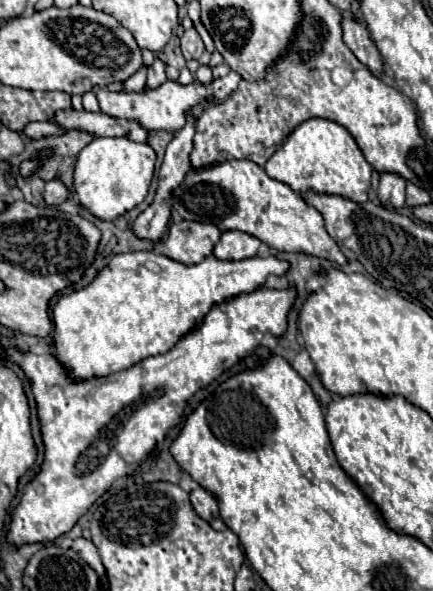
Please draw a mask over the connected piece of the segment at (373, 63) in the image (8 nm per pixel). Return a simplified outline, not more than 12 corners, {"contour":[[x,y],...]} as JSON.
{"contour":[[341,18],[343,42],[375,76],[383,62],[367,26]]}

